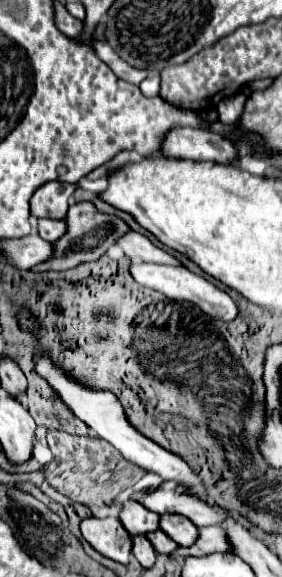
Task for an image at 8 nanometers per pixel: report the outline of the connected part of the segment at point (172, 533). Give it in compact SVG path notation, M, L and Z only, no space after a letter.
M161 515L159 529L169 535L179 547L189 547L193 545L193 539L197 539L197 527L183 515Z

